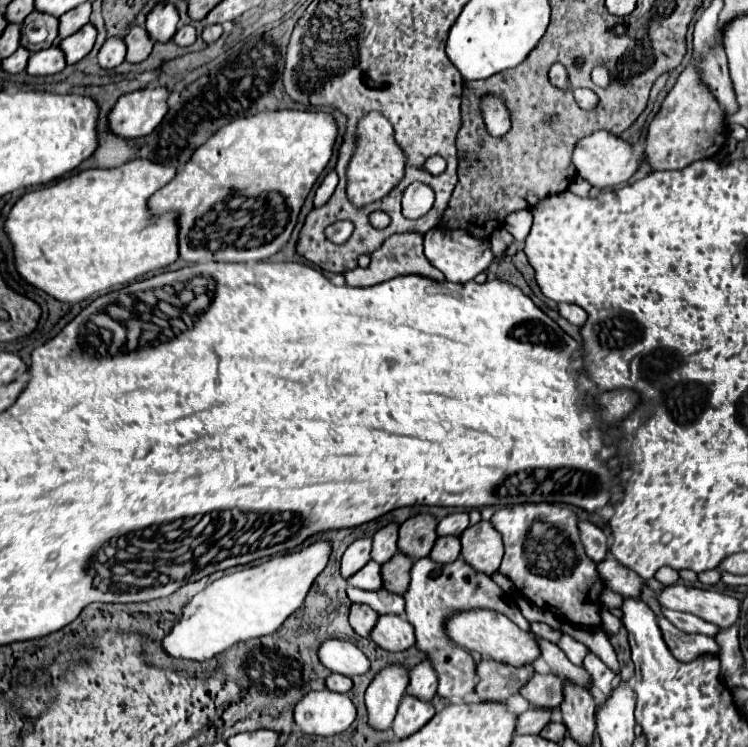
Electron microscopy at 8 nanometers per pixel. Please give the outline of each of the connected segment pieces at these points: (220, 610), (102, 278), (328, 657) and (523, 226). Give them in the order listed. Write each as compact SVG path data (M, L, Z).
M316 541L302 551L272 557L260 565L212 581L184 605L180 621L162 639L162 649L176 659L208 661L238 641L274 633L304 603L314 579L328 565L330 553L330 541Z
M138 159L116 169L88 169L26 193L16 201L4 221L18 275L60 303L80 303L94 293L132 283L150 271L174 263L178 259L176 215L152 217L146 209L148 197L172 181L174 175L176 169L170 165Z
M328 639L318 649L322 665L326 665L332 673L340 673L346 677L364 675L370 669L370 661L366 655L350 641Z
M523 209L518 213L510 213L510 217L506 217L506 225L504 229L508 233L514 235L516 241L524 241L530 233L530 227L533 223L533 213L531 209Z

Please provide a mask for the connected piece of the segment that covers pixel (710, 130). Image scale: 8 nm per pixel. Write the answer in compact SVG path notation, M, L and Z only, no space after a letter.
M692 61L684 69L684 73L678 77L676 85L664 99L660 111L648 125L644 161L650 165L652 171L684 169L686 165L690 165L698 159L716 155L716 151L720 151L724 143L726 143L724 111L718 105L718 101L714 99L714 95L710 93L710 89L706 89L706 85L702 85L702 81L698 81L698 69Z

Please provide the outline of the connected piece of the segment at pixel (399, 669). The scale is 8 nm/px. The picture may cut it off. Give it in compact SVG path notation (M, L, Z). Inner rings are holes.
M392 663L386 665L368 685L366 689L366 707L368 707L368 721L374 729L388 729L400 705L400 699L410 683L410 671L400 665Z

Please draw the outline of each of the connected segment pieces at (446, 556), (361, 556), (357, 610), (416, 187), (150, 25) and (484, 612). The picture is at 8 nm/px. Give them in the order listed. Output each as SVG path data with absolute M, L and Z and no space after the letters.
M454 535L438 537L434 543L434 549L430 551L430 557L438 563L456 561L458 555L460 555L460 537L454 537Z
M370 537L356 539L344 551L344 557L342 557L342 577L350 577L358 569L362 569L362 565L366 565L370 561L370 551L372 551L372 539Z
M352 603L352 607L350 607L350 625L358 635L368 637L372 627L376 625L376 621L378 621L378 613L374 609L370 609L364 603Z
M412 183L402 195L402 215L408 219L418 219L430 211L434 203L434 191L422 183Z
M170 3L156 5L146 19L146 31L152 41L168 43L178 29L178 11Z
M470 609L470 611L454 613L448 617L444 627L446 627L448 637L454 643L458 643L460 647L464 647L468 651L478 651L482 655L482 659L506 661L508 665L526 665L540 657L536 639L530 633L522 631L506 615L490 611L490 609Z

